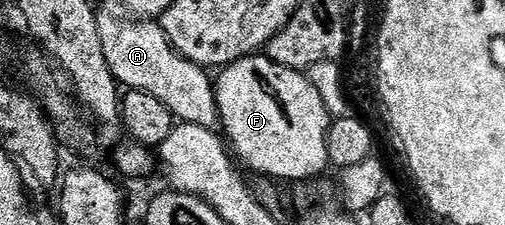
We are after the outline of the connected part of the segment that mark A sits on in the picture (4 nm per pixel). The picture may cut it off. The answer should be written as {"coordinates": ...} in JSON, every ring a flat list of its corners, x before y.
{"coordinates":[[118,16,98,17,98,29,100,30,100,42,104,46,104,58,108,58,108,66,112,74,117,78,123,89,136,92,147,92,152,98,160,98,164,106,183,124,195,124,205,128,217,129,220,121,218,119,218,103,214,97,215,81,211,73,192,63,188,58,180,55,170,44,170,39,164,34,161,23,152,20,140,20,137,18,125,18,121,20]]}

